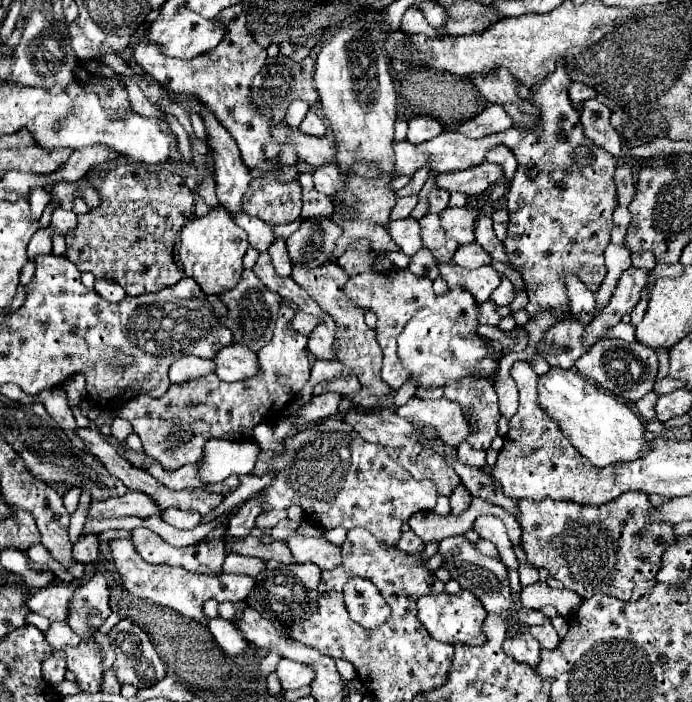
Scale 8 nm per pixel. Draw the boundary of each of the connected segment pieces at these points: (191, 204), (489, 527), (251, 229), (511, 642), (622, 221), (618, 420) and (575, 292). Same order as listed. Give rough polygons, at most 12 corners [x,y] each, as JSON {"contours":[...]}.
{"contours":[[[95,168],[65,256],[129,296],[177,284],[195,196],[169,168]],[[481,515],[473,530],[497,546],[501,562],[517,568],[507,528],[501,518]],[[237,214],[237,226],[249,234],[249,244],[263,252],[273,246],[273,226],[249,214]],[[527,632],[507,636],[503,650],[513,660],[535,668],[541,648]],[[618,206],[613,213],[616,226],[628,226],[631,213],[627,207]],[[579,372],[539,402],[595,466],[649,452],[641,418]],[[571,274],[563,276],[571,314],[593,314],[595,296]]]}

